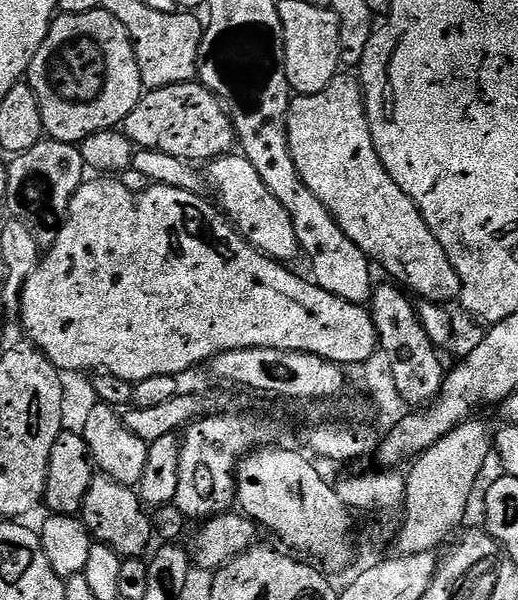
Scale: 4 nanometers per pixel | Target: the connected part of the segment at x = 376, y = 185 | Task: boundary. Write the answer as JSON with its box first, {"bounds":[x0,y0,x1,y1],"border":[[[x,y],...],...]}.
{"bounds":[289,75,461,306],"border":[[[339,75],[323,91],[297,95],[290,100],[289,146],[303,183],[315,191],[316,197],[322,201],[323,207],[327,207],[327,211],[331,211],[347,239],[351,239],[355,247],[364,251],[370,262],[378,266],[381,264],[394,277],[390,278],[398,286],[404,287],[421,301],[448,306],[449,301],[456,302],[460,298],[461,280],[447,259],[447,251],[439,247],[439,239],[435,239],[427,227],[417,204],[399,188],[391,175],[387,175],[375,151],[369,120],[365,114],[365,94],[356,76]]]}

